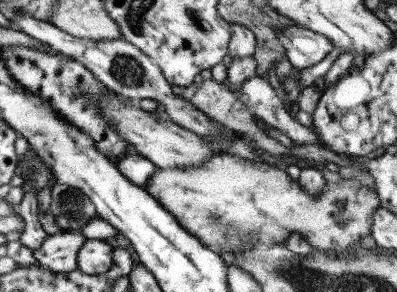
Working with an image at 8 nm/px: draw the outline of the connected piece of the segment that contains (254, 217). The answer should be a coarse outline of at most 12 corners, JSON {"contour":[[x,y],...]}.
{"contour":[[218,152],[144,189],[228,266],[295,232],[358,248],[359,179],[313,197],[283,167]]}

